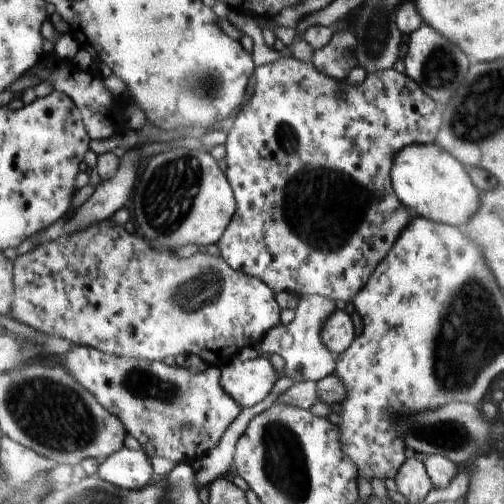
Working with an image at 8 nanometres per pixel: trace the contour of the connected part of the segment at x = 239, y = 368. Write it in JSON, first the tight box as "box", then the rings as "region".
{"box":[221,358,277,408],"region":[[[265,358],[233,362],[221,370],[221,388],[243,408],[259,404],[277,382],[277,370]]]}

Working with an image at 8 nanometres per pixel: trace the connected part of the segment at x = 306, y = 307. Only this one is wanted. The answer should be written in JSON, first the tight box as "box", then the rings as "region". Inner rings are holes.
{"box":[259,296,335,382],"region":[[[305,296],[299,298],[299,304],[295,308],[295,318],[291,324],[283,324],[281,328],[271,328],[269,336],[265,336],[259,350],[267,350],[269,354],[277,354],[285,360],[285,374],[287,378],[295,382],[319,382],[325,376],[331,376],[335,370],[335,360],[327,352],[327,346],[321,342],[321,330],[325,320],[335,312],[335,304],[331,298],[325,296]]]}

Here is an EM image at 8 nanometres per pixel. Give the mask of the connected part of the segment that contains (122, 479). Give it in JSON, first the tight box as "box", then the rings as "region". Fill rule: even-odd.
{"box":[97,446,151,490],"region":[[[123,446],[117,454],[101,460],[97,476],[123,490],[139,490],[141,486],[147,486],[151,466],[143,450],[127,450]]]}

